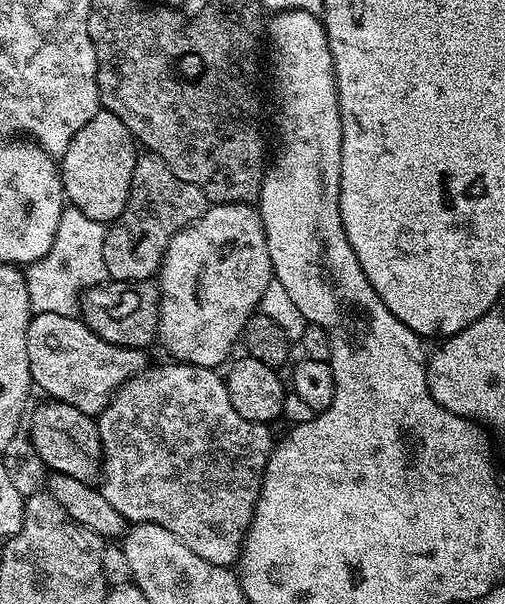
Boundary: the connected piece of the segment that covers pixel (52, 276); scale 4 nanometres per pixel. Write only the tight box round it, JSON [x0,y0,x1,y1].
[27,206,109,315]

